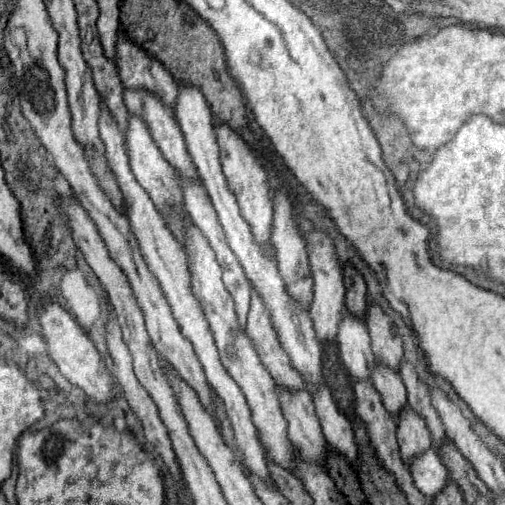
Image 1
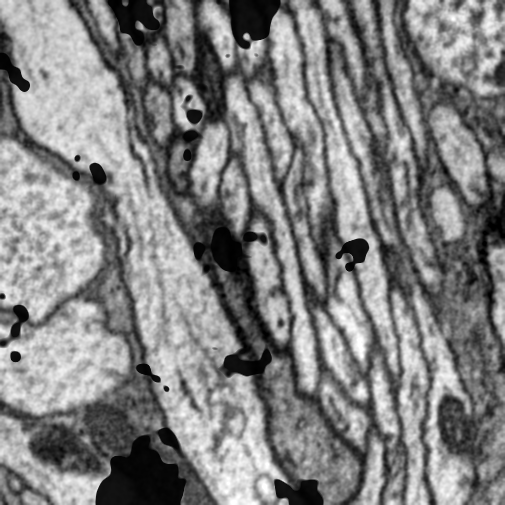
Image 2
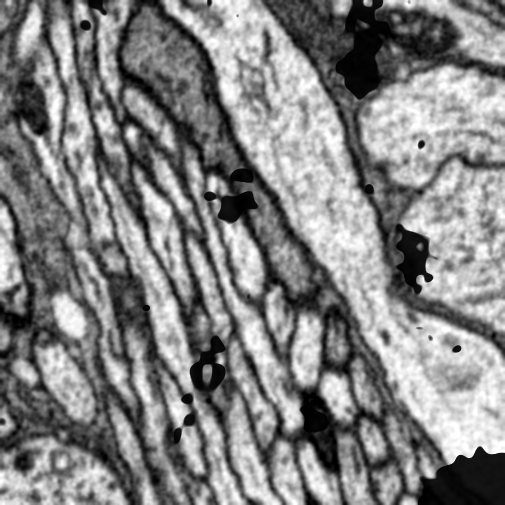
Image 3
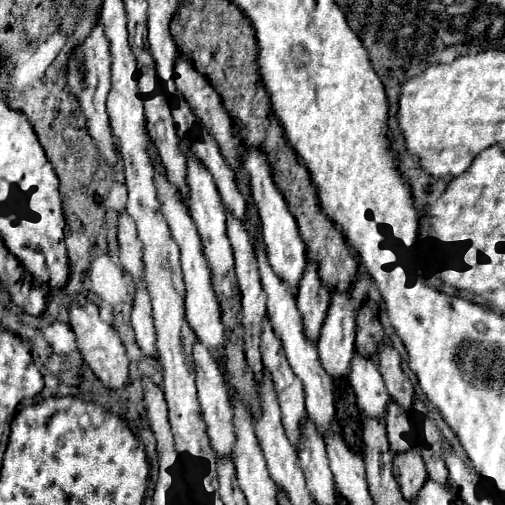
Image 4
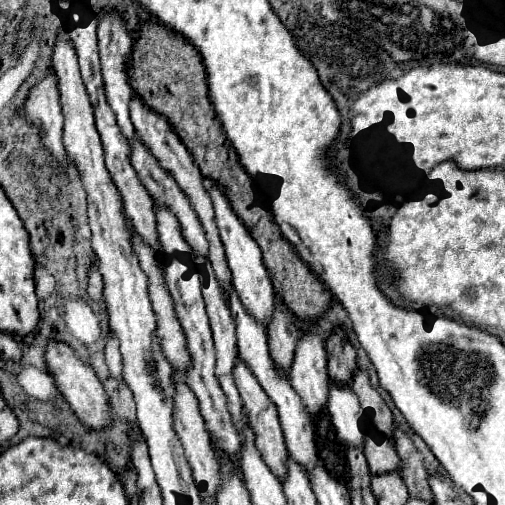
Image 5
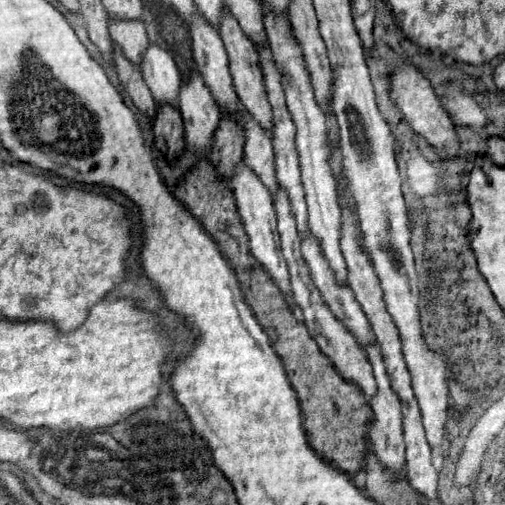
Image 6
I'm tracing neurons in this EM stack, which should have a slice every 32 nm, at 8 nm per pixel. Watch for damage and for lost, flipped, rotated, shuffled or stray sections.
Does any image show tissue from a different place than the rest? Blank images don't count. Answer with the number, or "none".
none

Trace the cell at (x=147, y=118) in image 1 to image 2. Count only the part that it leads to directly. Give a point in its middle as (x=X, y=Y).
(x=335, y=358)

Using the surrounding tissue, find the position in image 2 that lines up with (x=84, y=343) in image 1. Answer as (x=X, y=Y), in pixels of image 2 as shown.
(x=455, y=168)

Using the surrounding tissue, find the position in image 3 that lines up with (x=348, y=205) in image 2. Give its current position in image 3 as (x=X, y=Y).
(x=163, y=311)

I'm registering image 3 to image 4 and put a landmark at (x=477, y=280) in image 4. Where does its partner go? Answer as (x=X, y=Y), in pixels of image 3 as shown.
(x=444, y=293)

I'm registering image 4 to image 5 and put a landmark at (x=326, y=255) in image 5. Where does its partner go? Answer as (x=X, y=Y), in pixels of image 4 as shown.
(x=362, y=234)

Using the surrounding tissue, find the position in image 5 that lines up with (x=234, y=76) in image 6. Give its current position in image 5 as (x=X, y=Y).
(x=278, y=422)

